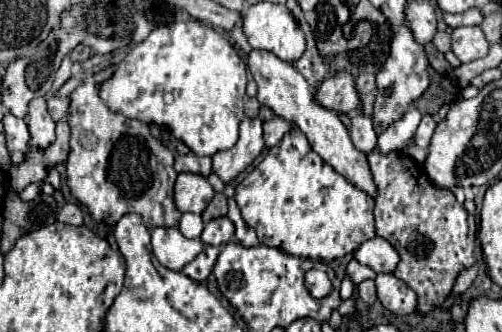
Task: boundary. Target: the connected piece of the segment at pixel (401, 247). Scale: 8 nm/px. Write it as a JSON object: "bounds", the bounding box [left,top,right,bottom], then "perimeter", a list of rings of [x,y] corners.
{"bounds":[367,149,478,313],"perimeter":[[[375,149],[367,159],[379,187],[379,197],[375,199],[377,235],[387,239],[401,257],[393,275],[417,293],[419,313],[429,313],[451,293],[455,277],[475,263],[473,247],[478,233],[475,218],[469,219],[451,191],[435,189],[427,181],[423,167],[407,157],[407,153],[381,155]]]}

